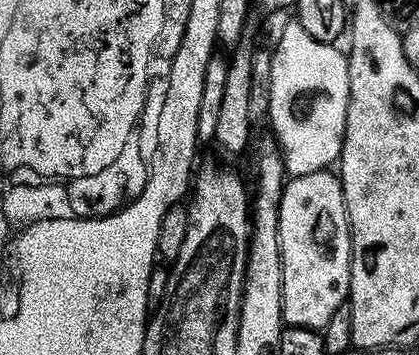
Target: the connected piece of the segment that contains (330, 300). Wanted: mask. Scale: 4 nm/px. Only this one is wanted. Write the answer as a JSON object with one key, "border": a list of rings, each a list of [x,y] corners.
{"border":[[[327,169],[291,177],[283,186],[279,208],[279,242],[283,264],[283,319],[287,325],[322,330],[333,319],[333,311],[351,292],[351,224],[343,202],[343,185]]]}

